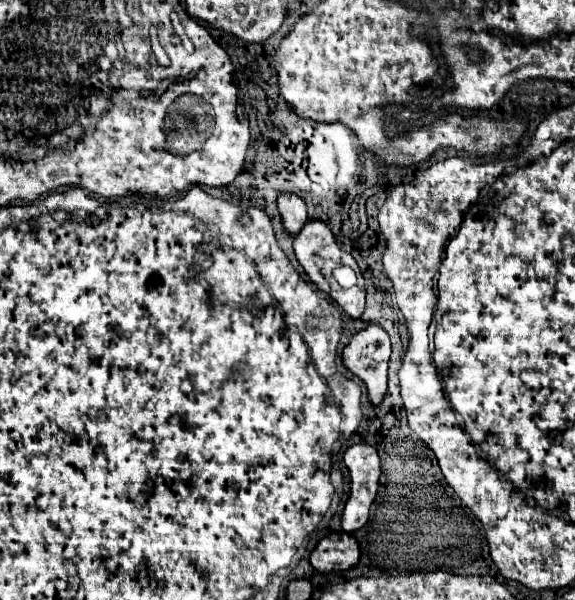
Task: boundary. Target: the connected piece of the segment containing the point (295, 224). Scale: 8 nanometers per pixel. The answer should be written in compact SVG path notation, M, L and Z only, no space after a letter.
M282 194L278 198L278 212L282 218L284 230L292 236L298 234L298 230L302 230L302 226L308 222L306 202L296 194Z

